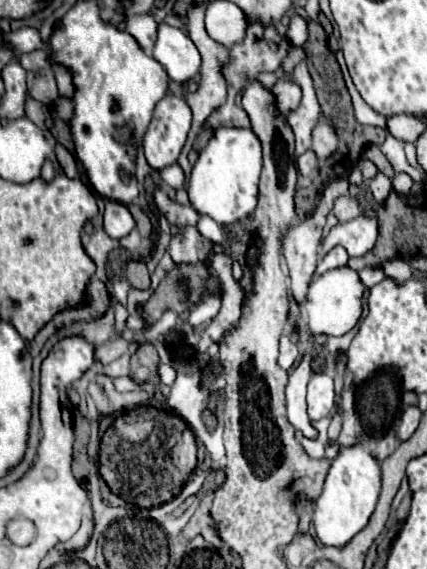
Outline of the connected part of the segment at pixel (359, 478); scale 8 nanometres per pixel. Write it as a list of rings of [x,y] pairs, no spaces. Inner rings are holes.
[[[361,432],[357,444],[341,446],[339,454],[331,460],[321,496],[311,502],[315,532],[325,546],[347,544],[351,536],[355,536],[359,530],[367,526],[371,512],[375,510],[381,490],[381,472],[377,458],[371,454],[369,438],[371,436],[367,432]]]

